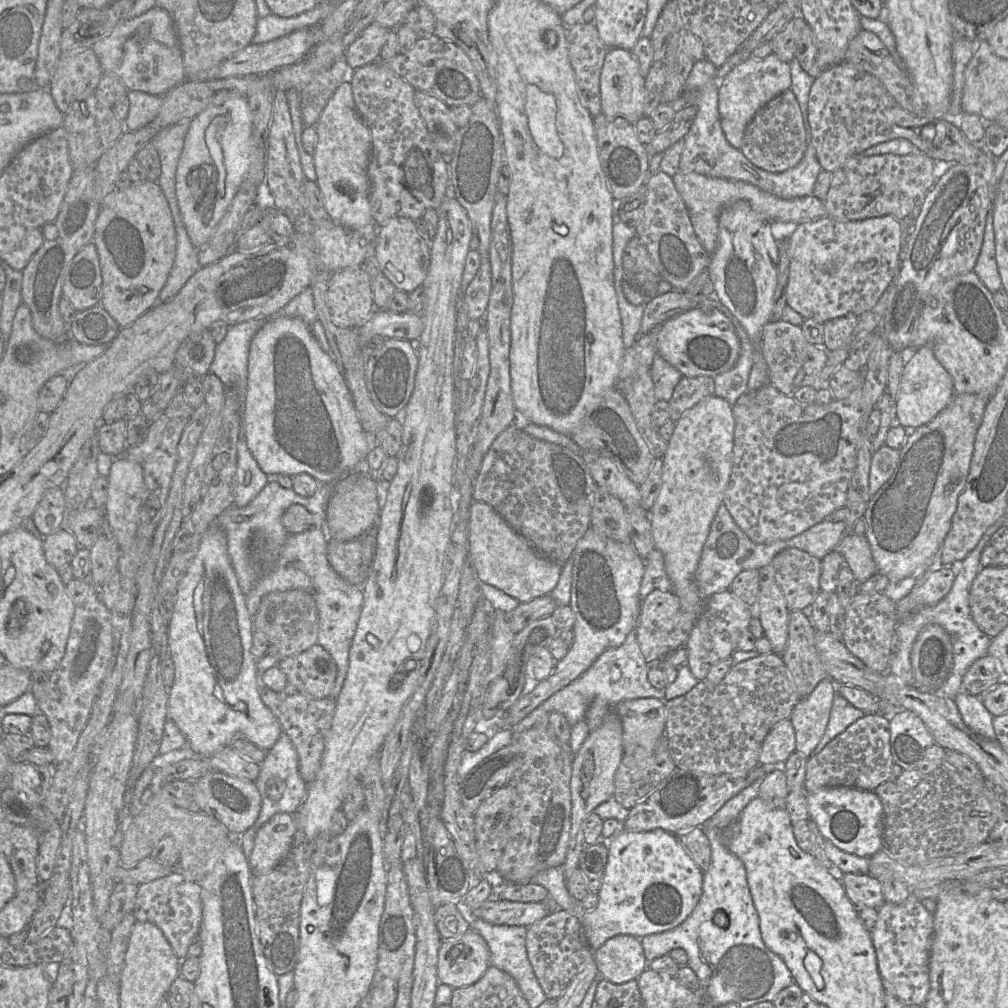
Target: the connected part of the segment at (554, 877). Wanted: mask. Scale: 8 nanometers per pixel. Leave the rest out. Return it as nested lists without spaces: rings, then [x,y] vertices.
[[[553,867],[535,875],[530,883],[543,886],[549,893],[549,899],[558,905],[558,908],[570,913],[583,913],[580,902],[575,900],[566,887],[566,878],[563,867]]]

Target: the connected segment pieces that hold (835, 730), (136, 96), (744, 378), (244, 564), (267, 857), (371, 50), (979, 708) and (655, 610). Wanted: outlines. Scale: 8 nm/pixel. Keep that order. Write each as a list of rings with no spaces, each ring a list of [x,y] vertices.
[[[836,692],[826,731],[814,749],[813,754],[821,752],[831,740],[865,715],[864,711],[854,707],[848,700]]]
[[[128,91],[128,116],[123,121],[126,131],[136,131],[149,124],[158,114],[162,96],[154,96],[141,91]]]
[[[718,303],[718,309],[733,324],[740,343],[740,354],[735,365],[728,371],[714,378],[714,395],[726,400],[732,407],[737,399],[747,390],[749,374],[753,363],[754,345],[737,318],[723,304]]]
[[[270,480],[262,491],[247,506],[237,507],[236,505],[233,505],[217,517],[216,524],[226,534],[228,554],[231,559],[233,569],[236,573],[239,586],[245,595],[251,591],[260,579],[271,573],[278,563],[281,550],[290,535],[282,525],[282,517],[284,512],[291,505],[300,504],[307,510],[310,509],[311,514],[314,516],[314,525],[316,525],[316,528],[319,528],[319,526],[325,526],[326,507],[333,493],[334,484],[335,483],[319,483],[319,488],[313,496],[302,497],[299,496],[292,488],[283,488],[277,480]]]
[[[277,813],[257,831],[248,862],[253,873],[267,873],[289,852],[296,831],[292,814]]]
[[[372,22],[358,35],[345,52],[345,60],[350,71],[378,61],[389,30]]]
[[[965,691],[958,693],[954,700],[964,723],[969,728],[984,737],[996,739],[994,716],[985,707],[982,697],[975,697]]]
[[[653,590],[642,601],[640,614],[636,622],[636,637],[645,661],[658,664],[666,655],[685,646],[697,621],[696,614],[688,614],[681,608],[680,600],[673,591]]]

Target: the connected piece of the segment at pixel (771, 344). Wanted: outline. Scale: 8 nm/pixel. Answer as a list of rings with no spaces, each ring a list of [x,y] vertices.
[[[781,319],[764,326],[760,351],[768,366],[768,381],[781,393],[793,395],[793,380],[803,366],[808,345],[799,325]]]

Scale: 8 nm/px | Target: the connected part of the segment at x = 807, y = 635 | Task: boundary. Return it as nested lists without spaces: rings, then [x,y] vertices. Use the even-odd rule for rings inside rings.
[[[790,611],[788,641],[781,657],[801,698],[809,696],[822,680],[829,678],[815,647],[815,634],[814,625],[802,611]]]

